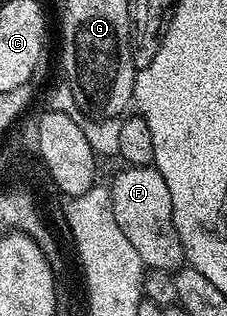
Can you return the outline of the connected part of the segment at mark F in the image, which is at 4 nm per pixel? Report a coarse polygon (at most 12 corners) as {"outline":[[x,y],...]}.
{"outline":[[121,167],[115,221],[145,269],[185,263],[166,178]]}

